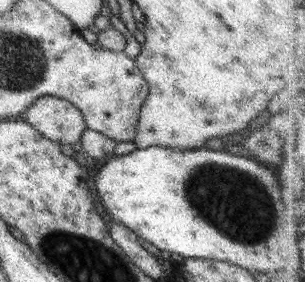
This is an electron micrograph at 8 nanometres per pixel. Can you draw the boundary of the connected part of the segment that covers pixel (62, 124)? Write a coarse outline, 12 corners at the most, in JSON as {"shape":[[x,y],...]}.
{"shape":[[38,97],[22,114],[44,138],[74,145],[87,129],[71,102]]}

